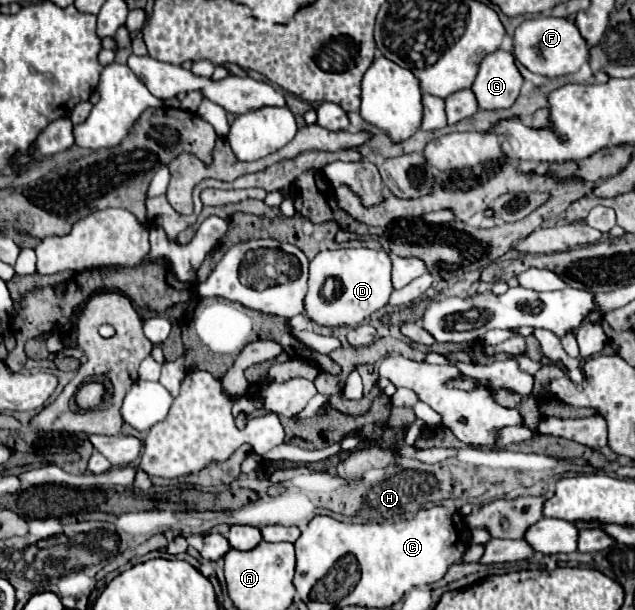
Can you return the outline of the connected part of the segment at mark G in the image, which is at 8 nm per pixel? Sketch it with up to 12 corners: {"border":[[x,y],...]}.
{"border":[[486,55],[472,83],[478,107],[510,109],[522,75],[514,55]]}

